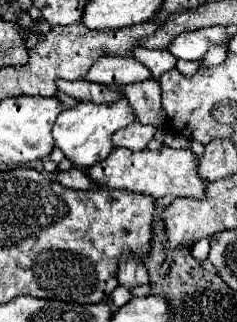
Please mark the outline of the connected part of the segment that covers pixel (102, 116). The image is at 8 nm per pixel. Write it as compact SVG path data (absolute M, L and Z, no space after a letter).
M121 92L121 100L113 104L81 102L61 112L61 116L57 116L53 124L53 140L55 140L55 146L65 152L65 158L69 158L75 166L89 168L95 162L101 162L103 158L107 158L107 154L113 150L113 142L111 142L113 132L129 126L131 122L135 122L135 116L133 116L133 110L129 108L129 102L125 100Z

